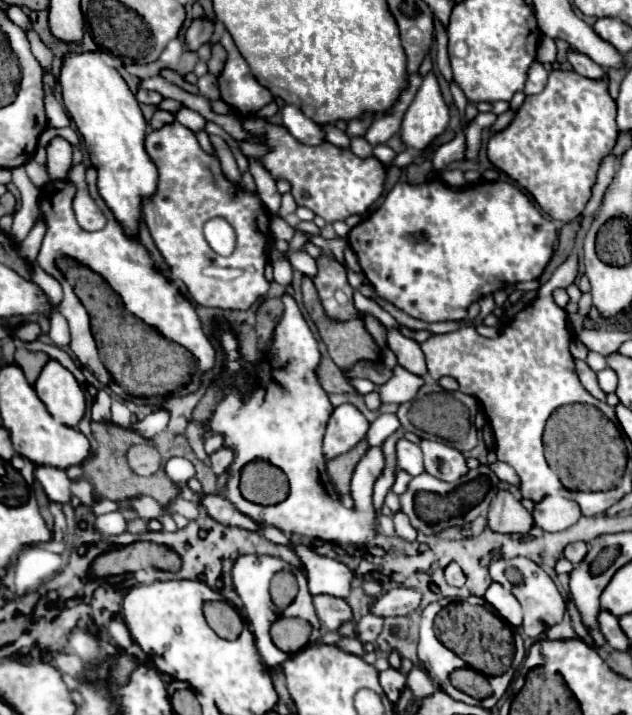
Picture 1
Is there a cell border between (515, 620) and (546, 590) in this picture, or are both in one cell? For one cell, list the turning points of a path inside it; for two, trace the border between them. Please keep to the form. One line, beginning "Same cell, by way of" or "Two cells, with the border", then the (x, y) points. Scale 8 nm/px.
Two cells, with the border (490, 582), (499, 583), (504, 589), (510, 590), (512, 595), (518, 599), (523, 609), (521, 628)

